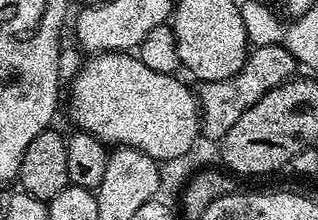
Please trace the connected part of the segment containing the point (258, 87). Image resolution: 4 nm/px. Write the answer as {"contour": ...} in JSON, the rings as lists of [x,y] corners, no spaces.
{"contour":[[[262,45],[251,49],[250,58],[244,61],[238,74],[225,80],[201,83],[198,88],[198,99],[202,109],[200,130],[203,139],[219,142],[226,134],[226,130],[230,130],[230,126],[234,126],[234,122],[238,122],[238,118],[242,118],[242,114],[246,114],[246,110],[250,110],[250,106],[254,106],[258,98],[262,98],[262,94],[293,79],[297,75],[296,70],[298,63],[295,57],[283,45]]]}

